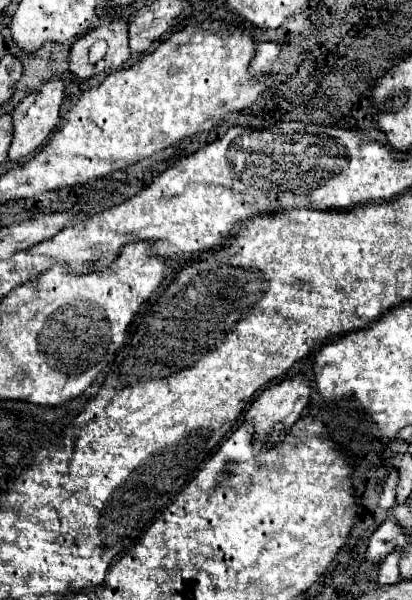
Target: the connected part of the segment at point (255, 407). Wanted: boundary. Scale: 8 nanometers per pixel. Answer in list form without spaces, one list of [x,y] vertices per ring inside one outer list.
[[[295,376],[293,380],[285,380],[277,386],[271,386],[267,390],[263,390],[255,402],[251,402],[249,410],[245,412],[245,420],[249,424],[253,424],[255,428],[255,434],[253,434],[253,452],[257,454],[263,454],[263,452],[269,452],[273,448],[273,444],[267,444],[267,438],[271,436],[273,428],[277,424],[283,424],[283,430],[281,430],[281,438],[293,428],[293,424],[301,418],[301,412],[303,408],[307,406],[309,402],[309,394],[311,394],[311,388],[309,388],[309,382],[303,378],[303,376]]]

